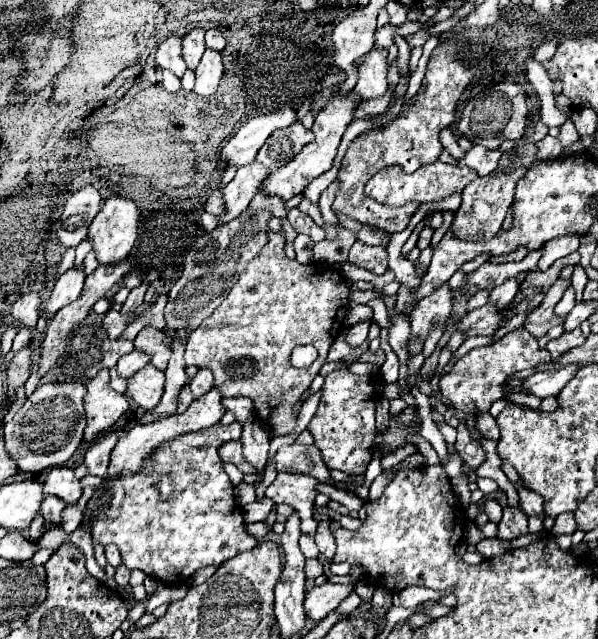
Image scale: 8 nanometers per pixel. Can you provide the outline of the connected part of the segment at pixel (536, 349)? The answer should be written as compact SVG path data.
M516 328L508 332L504 338L490 346L474 348L466 356L462 356L448 374L442 376L440 380L440 390L446 398L452 400L454 408L468 412L472 410L474 414L484 412L490 408L492 402L504 398L506 392L502 392L500 384L506 380L506 376L524 370L524 368L534 368L538 362L550 362L550 352L546 348L540 348L536 338L530 336L524 328Z

